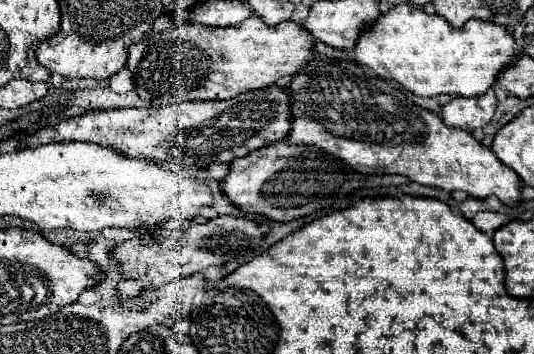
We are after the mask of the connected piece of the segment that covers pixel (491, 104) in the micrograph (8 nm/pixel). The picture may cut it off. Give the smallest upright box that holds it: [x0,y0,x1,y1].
[442,88,496,130]

